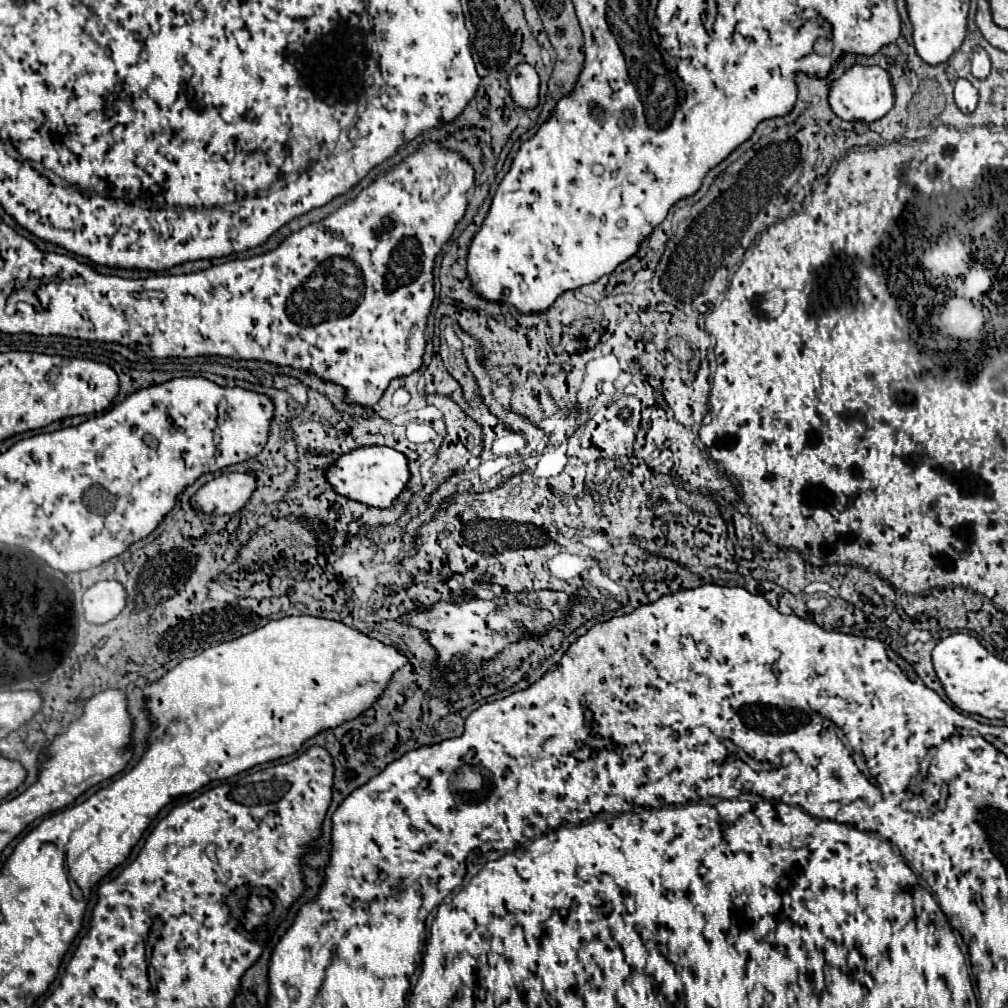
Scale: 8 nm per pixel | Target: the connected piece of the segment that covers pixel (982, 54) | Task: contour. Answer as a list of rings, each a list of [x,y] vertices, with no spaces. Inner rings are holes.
[[[982,47],[974,49],[972,57],[972,75],[978,79],[986,79],[990,75],[990,57]]]

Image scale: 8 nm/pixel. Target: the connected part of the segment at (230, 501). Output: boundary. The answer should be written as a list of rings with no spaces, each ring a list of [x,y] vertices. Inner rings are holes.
[[[224,473],[214,481],[202,485],[192,497],[192,505],[208,515],[224,515],[240,511],[252,497],[256,475],[252,473]]]

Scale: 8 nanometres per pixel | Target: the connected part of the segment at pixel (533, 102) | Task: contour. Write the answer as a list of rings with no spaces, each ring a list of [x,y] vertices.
[[[520,63],[510,73],[510,95],[522,109],[534,109],[538,105],[538,85],[538,73],[528,63]]]

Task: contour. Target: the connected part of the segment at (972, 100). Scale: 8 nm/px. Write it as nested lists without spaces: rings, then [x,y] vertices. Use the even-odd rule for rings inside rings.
[[[958,79],[954,85],[954,101],[962,113],[972,113],[978,105],[978,91],[968,79]]]

